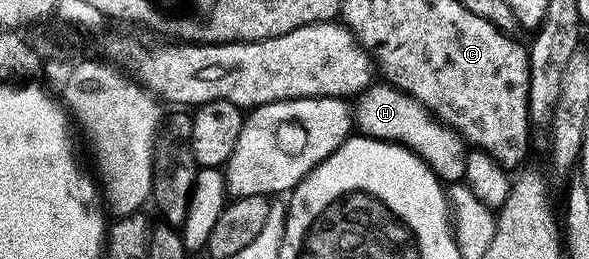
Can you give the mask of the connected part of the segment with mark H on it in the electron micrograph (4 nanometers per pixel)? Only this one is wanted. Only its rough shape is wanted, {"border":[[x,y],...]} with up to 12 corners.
{"border":[[376,82],[356,128],[400,144],[443,185],[463,183],[468,145],[416,98]]}

